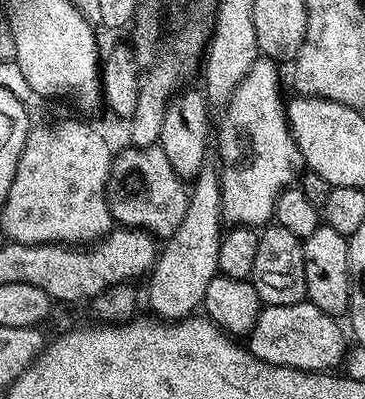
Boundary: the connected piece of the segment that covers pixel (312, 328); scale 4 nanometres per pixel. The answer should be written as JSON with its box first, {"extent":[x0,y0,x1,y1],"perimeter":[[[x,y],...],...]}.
{"extent":[248,302,348,372],"perimeter":[[[309,302],[301,304],[272,304],[260,316],[248,336],[248,347],[254,356],[270,364],[283,364],[305,372],[330,372],[343,363],[348,355],[341,323]]]}

